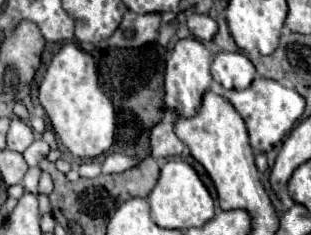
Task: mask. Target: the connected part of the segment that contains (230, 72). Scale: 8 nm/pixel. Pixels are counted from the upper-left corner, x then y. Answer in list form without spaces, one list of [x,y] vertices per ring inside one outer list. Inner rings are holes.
[[[219,52],[211,64],[211,76],[225,90],[243,90],[255,78],[255,66],[245,54],[239,52]]]

